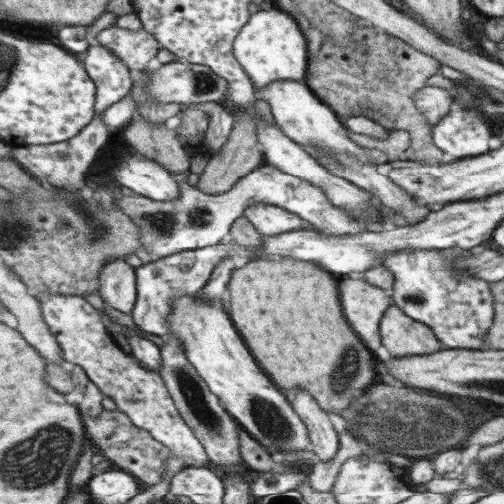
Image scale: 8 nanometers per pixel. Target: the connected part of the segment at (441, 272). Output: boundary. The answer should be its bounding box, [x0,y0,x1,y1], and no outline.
[381,249,493,349]

